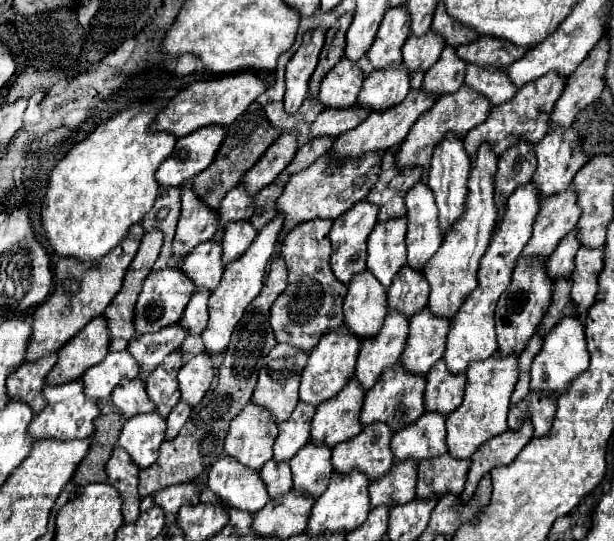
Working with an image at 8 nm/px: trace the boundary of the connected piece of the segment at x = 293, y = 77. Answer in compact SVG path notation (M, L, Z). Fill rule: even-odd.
M314 28L304 34L304 42L298 48L298 52L290 58L286 66L286 96L284 96L284 108L288 114L294 114L306 94L308 94L308 80L318 64L318 54L324 46L326 28Z

